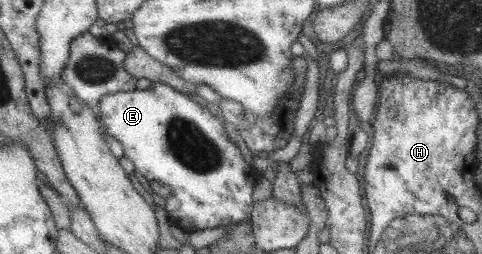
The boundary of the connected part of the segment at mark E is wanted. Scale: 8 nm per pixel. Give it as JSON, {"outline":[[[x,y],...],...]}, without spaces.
{"outline":[[[152,82],[144,90],[118,91],[102,97],[98,120],[103,130],[121,144],[123,156],[132,161],[146,181],[169,187],[172,195],[165,198],[164,209],[170,223],[182,231],[191,233],[250,218],[252,191],[258,174],[254,167],[244,161],[234,142],[228,139],[221,119],[192,101],[189,95],[158,82]]]}

